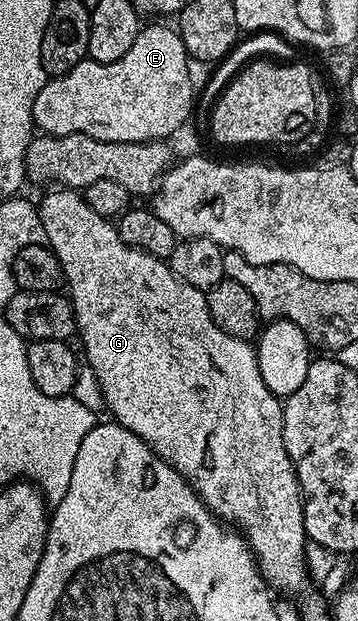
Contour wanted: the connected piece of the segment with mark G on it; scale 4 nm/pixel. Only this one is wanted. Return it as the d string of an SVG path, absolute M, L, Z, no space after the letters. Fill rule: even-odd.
M56 186L45 192L48 193L38 200L38 207L42 227L46 230L47 245L58 258L64 271L66 292L76 315L76 331L81 344L79 347L82 349L82 356L87 367L95 372L107 411L112 411L111 419L126 430L138 434L150 445L157 456L163 458L170 466L174 466L174 470L178 470L180 477L194 489L196 495L204 501L205 506L212 511L217 520L231 522L239 529L248 547L251 548L252 555L256 557L256 565L260 567L260 573L277 593L280 591L280 594L288 598L297 598L296 596L302 595L307 590L308 584L310 585L308 563L304 553L305 546L310 542L304 529L304 515L302 514L304 503L300 497L300 483L296 477L296 471L290 462L290 454L286 454L286 442L282 438L284 406L281 397L273 394L266 386L266 382L262 382L262 370L258 366L255 347L247 340L239 340L223 332L210 314L206 293L179 280L161 257L151 256L142 250L131 248L129 244L124 244L118 234L116 224L102 214L94 214L94 210L86 206L83 195L79 191Z

